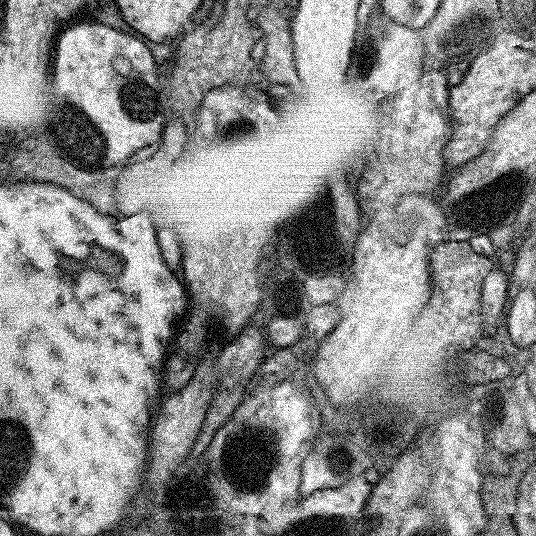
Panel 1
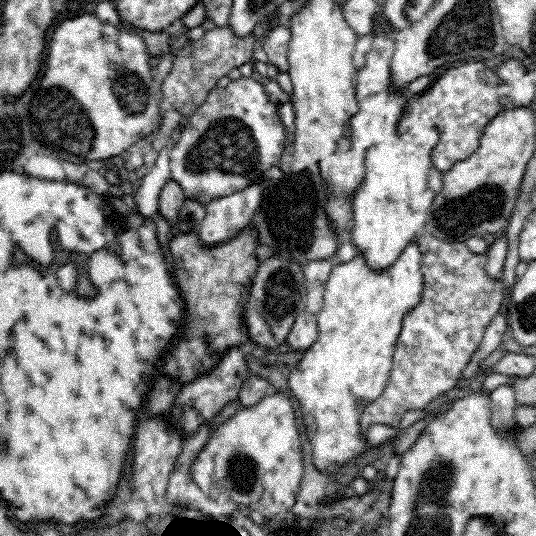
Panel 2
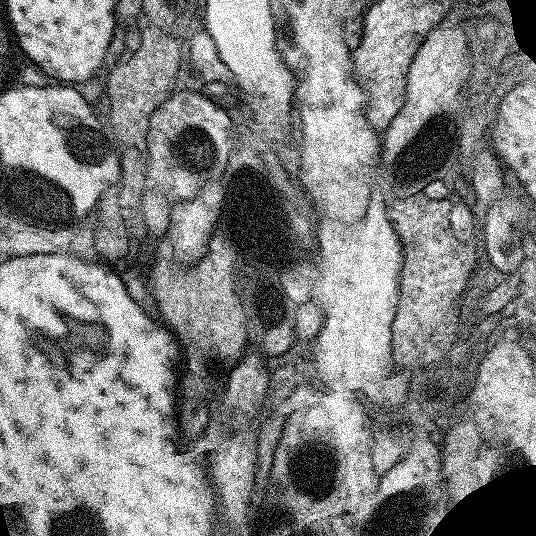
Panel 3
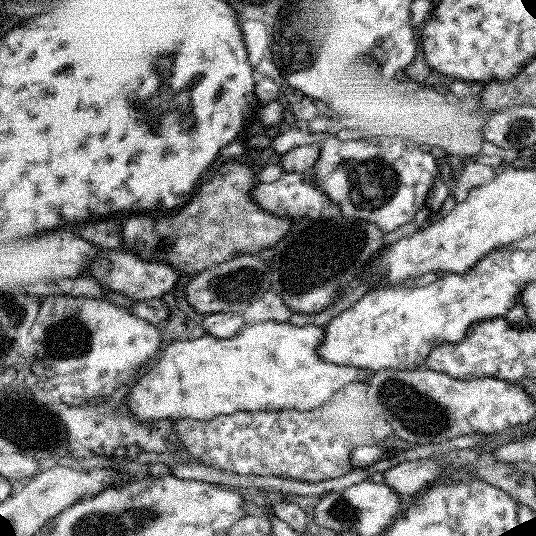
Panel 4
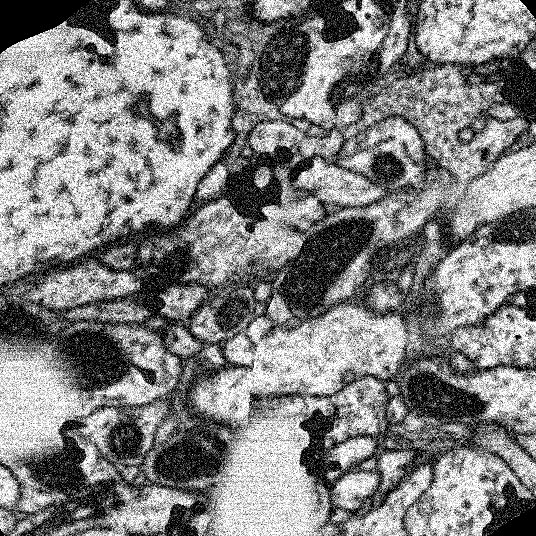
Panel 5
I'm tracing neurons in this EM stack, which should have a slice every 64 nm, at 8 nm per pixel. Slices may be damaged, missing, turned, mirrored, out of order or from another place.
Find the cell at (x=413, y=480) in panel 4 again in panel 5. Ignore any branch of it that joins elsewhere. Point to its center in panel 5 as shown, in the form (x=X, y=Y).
(x=393, y=466)

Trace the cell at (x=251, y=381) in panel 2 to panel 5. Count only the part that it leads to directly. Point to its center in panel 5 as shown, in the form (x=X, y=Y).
(x=179, y=341)

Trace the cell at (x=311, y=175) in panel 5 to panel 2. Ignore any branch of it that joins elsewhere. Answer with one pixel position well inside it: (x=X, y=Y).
(x=172, y=198)

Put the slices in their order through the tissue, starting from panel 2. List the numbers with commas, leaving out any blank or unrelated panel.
2, 4, 3, 1, 5

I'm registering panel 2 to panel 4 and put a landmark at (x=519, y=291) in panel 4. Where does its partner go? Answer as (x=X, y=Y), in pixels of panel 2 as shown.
(x=400, y=71)

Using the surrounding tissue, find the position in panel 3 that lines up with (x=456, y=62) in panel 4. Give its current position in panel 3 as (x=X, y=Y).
(x=88, y=49)

